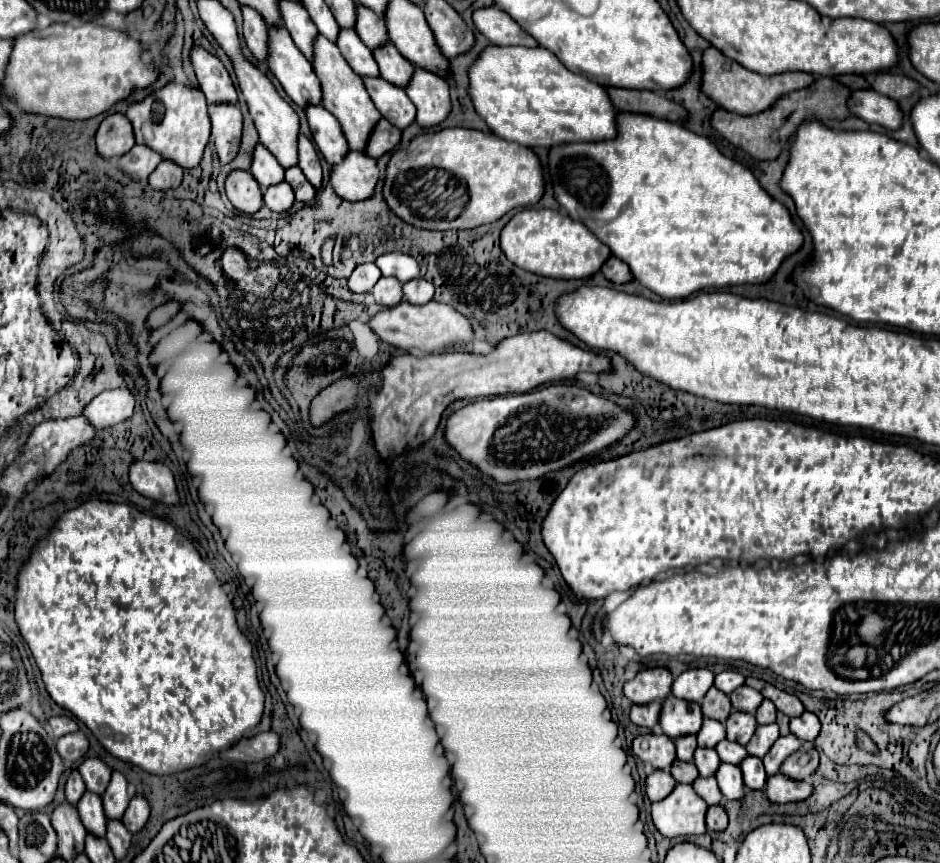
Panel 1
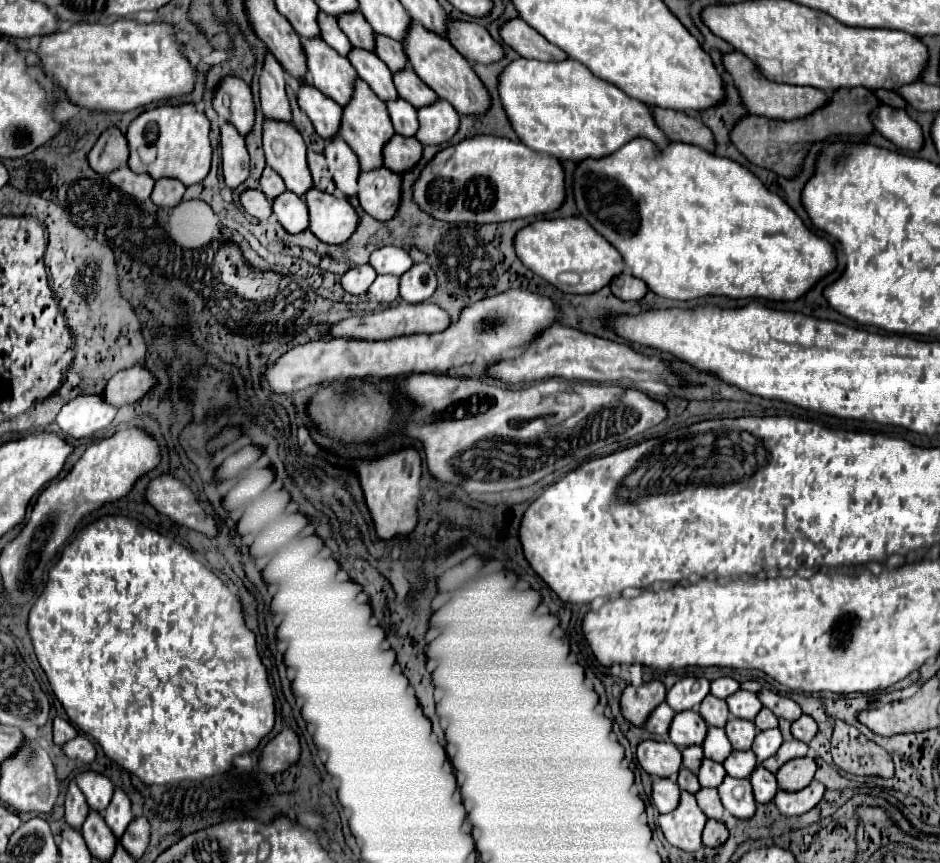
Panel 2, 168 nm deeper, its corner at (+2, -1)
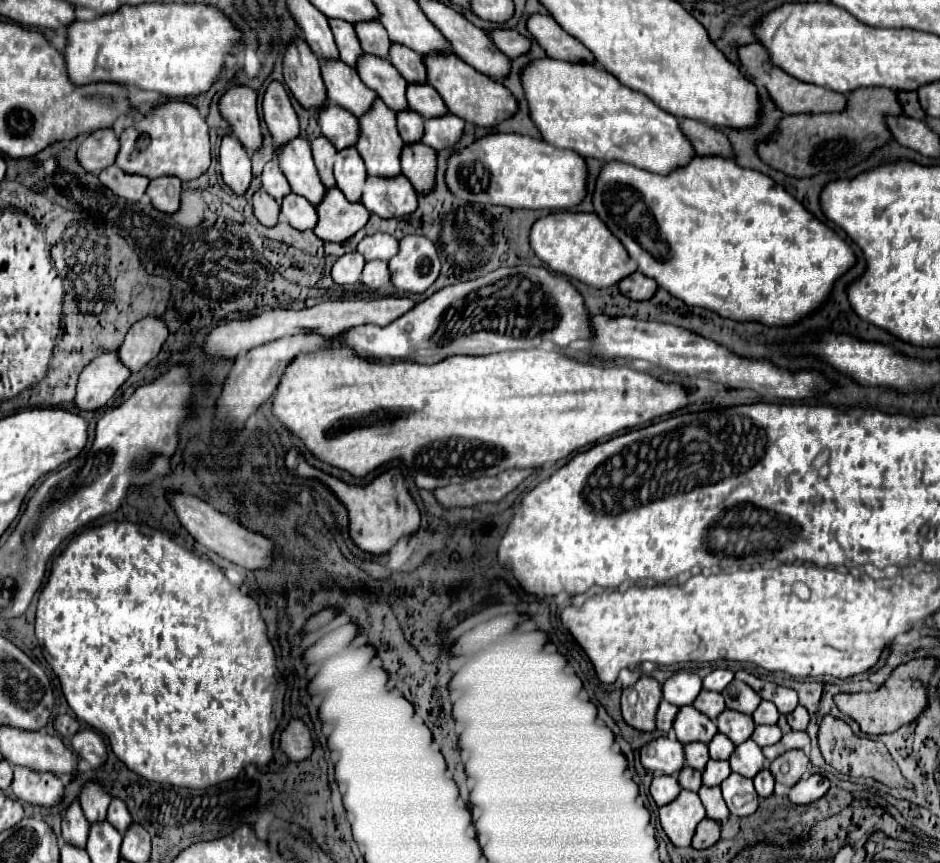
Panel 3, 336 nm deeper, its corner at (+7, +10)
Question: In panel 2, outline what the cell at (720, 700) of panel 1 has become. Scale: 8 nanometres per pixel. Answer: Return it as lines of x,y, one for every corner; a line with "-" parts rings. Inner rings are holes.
708,694
702,704
700,704
700,716
704,718
704,722
708,726
718,726
718,728
724,728
728,718
730,718
730,712
728,712
728,704
722,700
722,698
716,698
712,694

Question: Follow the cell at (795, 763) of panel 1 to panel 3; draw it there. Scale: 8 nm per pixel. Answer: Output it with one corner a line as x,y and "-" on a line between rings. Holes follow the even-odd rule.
803,751
783,753
769,765
769,771
775,777
775,781
785,787
793,787
801,777
805,777
807,769
809,769
809,757

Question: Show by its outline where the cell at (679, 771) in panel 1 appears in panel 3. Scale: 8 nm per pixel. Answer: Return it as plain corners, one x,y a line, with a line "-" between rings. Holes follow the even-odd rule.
687,765
679,771
677,779
679,779
679,785
681,785
683,789
689,789
689,791
699,791
699,787
703,785
701,773
697,773
695,769
689,769

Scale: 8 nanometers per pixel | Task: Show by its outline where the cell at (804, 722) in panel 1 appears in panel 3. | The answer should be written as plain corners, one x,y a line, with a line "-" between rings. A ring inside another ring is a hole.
799,705
793,713
787,715
787,721
789,721
789,725
791,725
793,731
805,731
807,725
809,725
809,713
807,713
805,707

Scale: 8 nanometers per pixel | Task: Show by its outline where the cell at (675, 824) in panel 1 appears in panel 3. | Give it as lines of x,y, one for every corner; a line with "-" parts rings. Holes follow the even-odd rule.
681,789
675,801
659,807
659,821
675,847
689,847
697,825
705,819
705,807
697,793

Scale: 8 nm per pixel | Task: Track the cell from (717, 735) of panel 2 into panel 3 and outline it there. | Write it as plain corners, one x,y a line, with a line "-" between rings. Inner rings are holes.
717,733
713,737
713,741
709,743
709,753
711,753
711,759
729,759
735,751
735,745
729,741
729,737

